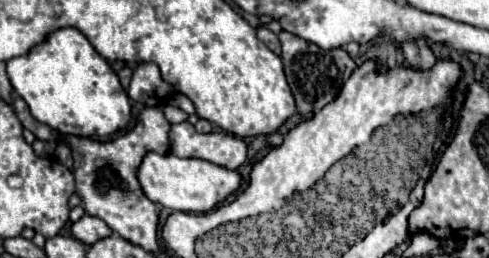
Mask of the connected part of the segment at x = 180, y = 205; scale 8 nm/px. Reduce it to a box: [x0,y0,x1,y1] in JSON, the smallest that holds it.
[138,152,240,214]

